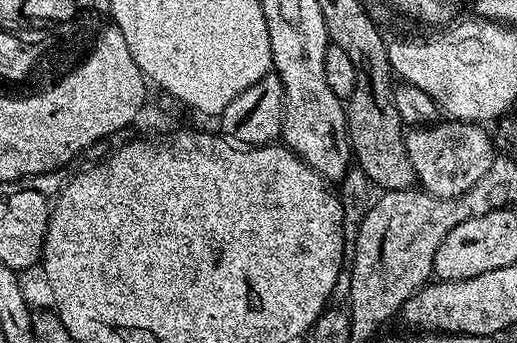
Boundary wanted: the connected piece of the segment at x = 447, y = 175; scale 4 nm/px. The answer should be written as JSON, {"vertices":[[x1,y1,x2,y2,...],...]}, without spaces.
{"vertices":[[451,119,409,128,404,142,419,188,433,193,435,197,457,197,470,191,470,187,474,187,474,183,478,183,478,179,490,171,494,156,492,137,484,129,487,128,480,123]]}

